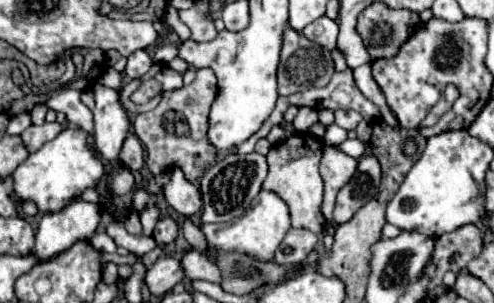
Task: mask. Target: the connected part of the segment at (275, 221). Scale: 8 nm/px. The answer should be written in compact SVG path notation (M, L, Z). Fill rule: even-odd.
M262 189L256 195L252 207L238 221L228 226L214 223L204 224L202 232L210 243L212 251L246 251L246 255L254 255L254 259L272 261L276 247L282 243L290 227L292 225L290 225L288 205L276 193Z

